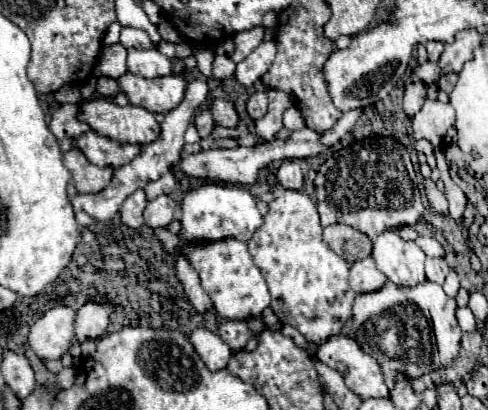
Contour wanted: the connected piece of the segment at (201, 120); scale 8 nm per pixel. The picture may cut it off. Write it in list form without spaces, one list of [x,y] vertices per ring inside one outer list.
[[[208,109],[200,111],[200,113],[196,115],[194,123],[196,123],[196,129],[198,129],[198,133],[200,133],[202,139],[208,137],[208,135],[214,131],[214,127],[216,127],[216,123],[214,123],[214,119],[212,119],[212,113],[210,113]]]

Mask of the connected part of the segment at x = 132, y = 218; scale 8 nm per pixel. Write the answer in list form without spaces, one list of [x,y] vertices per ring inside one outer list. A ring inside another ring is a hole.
[[[138,189],[134,191],[124,203],[122,203],[122,209],[120,209],[120,217],[122,217],[122,223],[130,229],[140,229],[144,225],[144,207],[146,207],[146,197],[144,197],[144,191]]]

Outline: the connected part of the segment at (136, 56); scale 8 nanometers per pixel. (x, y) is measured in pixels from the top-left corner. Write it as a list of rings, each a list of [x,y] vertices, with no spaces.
[[[156,47],[128,49],[128,71],[146,79],[166,77],[172,75],[172,59],[162,55]]]

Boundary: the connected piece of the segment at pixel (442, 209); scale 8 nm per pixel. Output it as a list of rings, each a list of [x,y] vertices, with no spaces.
[[[424,179],[424,191],[426,191],[426,199],[428,199],[430,207],[432,207],[434,211],[446,215],[446,213],[448,213],[448,201],[446,201],[446,197],[438,191],[438,187],[436,187],[436,183],[434,183],[432,179]]]

